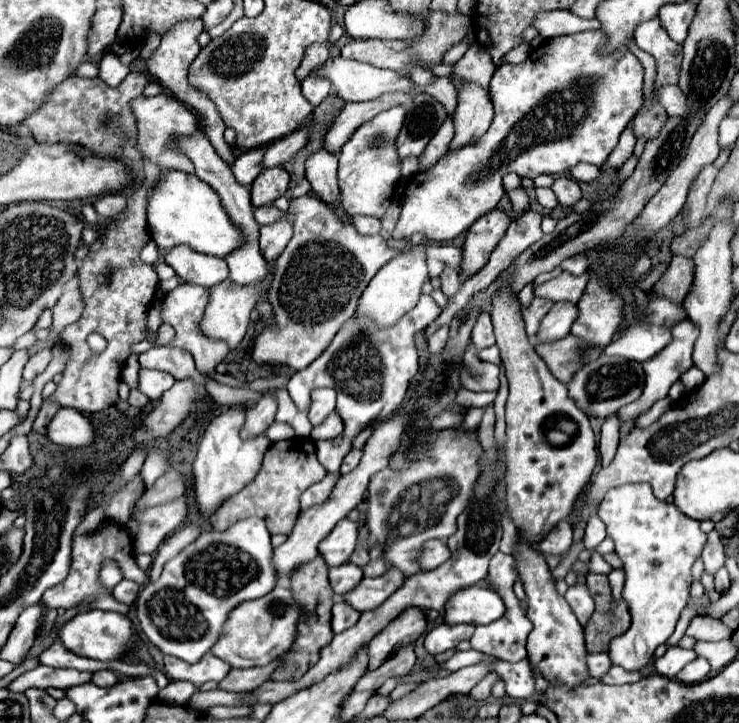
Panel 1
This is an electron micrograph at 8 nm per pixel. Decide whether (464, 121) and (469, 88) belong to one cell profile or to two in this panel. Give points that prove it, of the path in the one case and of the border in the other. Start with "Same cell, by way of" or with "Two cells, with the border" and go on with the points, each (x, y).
Same cell, by way of (466, 119)

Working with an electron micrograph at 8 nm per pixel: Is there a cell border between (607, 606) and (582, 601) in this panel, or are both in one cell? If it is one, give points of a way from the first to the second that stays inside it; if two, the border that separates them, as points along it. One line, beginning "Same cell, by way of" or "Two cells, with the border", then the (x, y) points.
Two cells, with the border (584, 626), (589, 622), (589, 619), (593, 616), (596, 607), (593, 596), (591, 595), (590, 589), (588, 588), (588, 585), (586, 583)

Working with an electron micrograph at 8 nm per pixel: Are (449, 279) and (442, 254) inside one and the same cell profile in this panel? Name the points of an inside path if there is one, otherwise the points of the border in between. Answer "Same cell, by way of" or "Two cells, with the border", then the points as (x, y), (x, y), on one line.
Two cells, with the border (440, 278), (441, 273), (444, 273), (444, 270), (447, 267), (453, 268), (456, 272), (460, 272)

